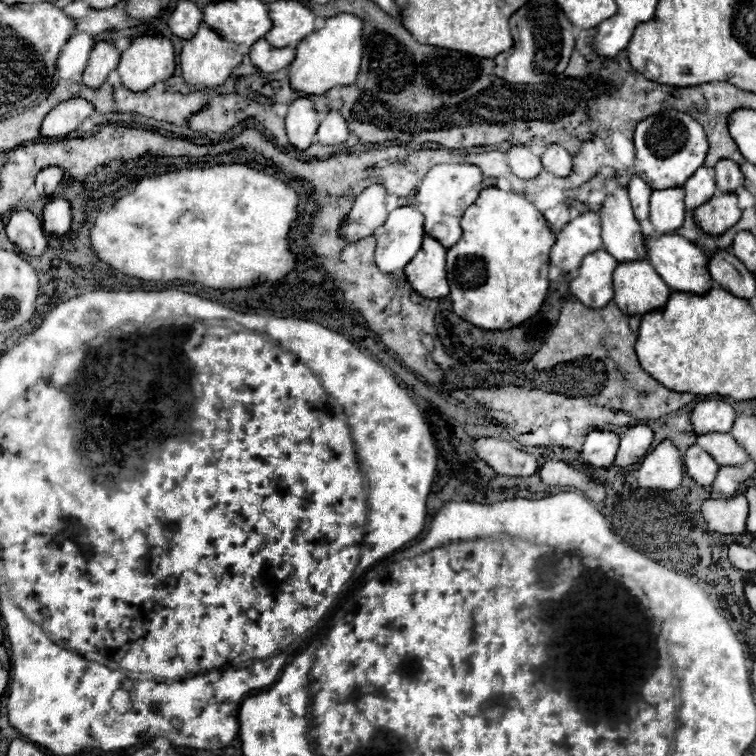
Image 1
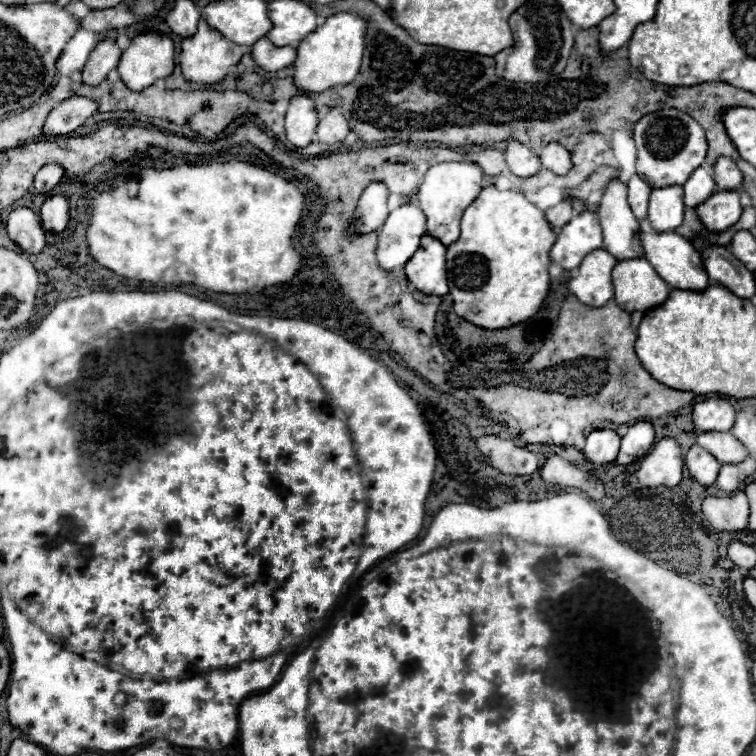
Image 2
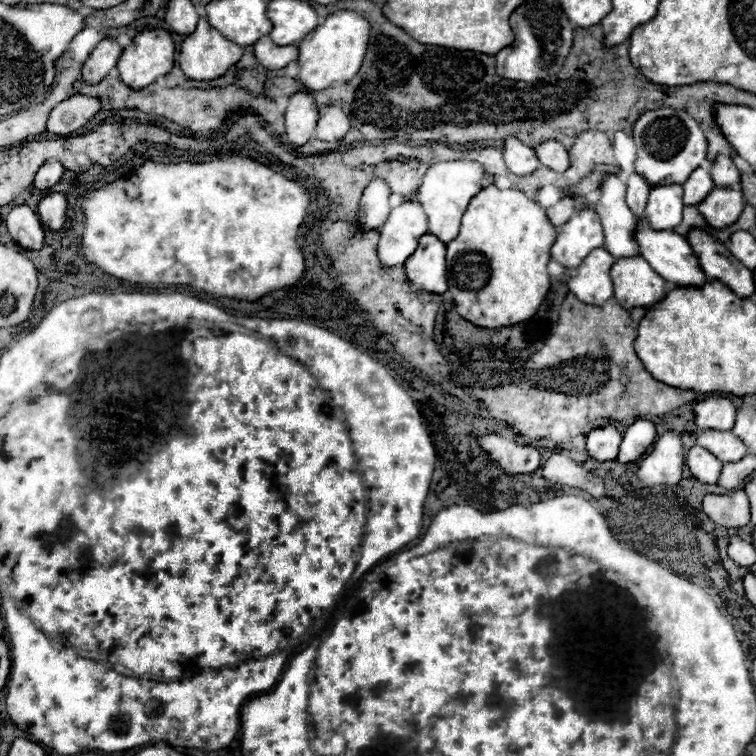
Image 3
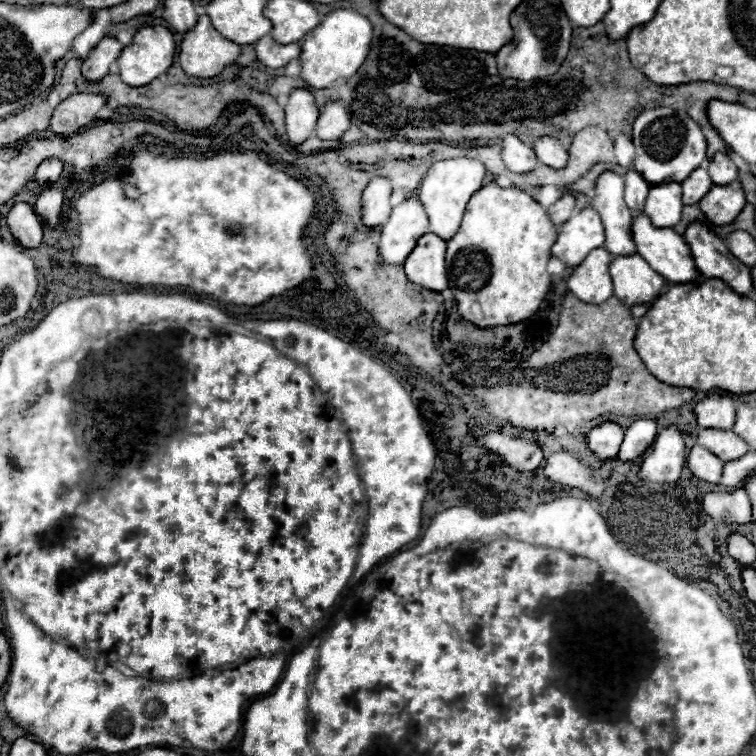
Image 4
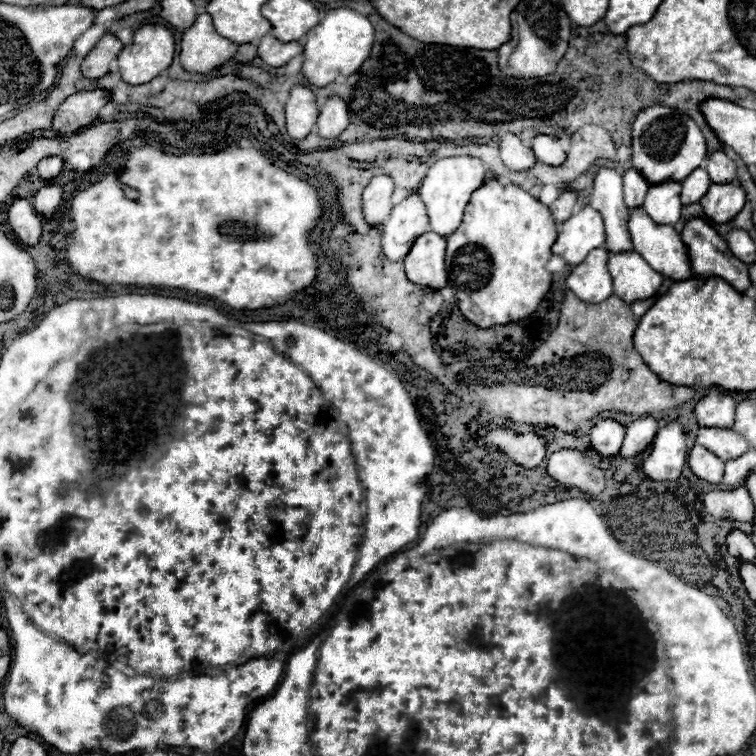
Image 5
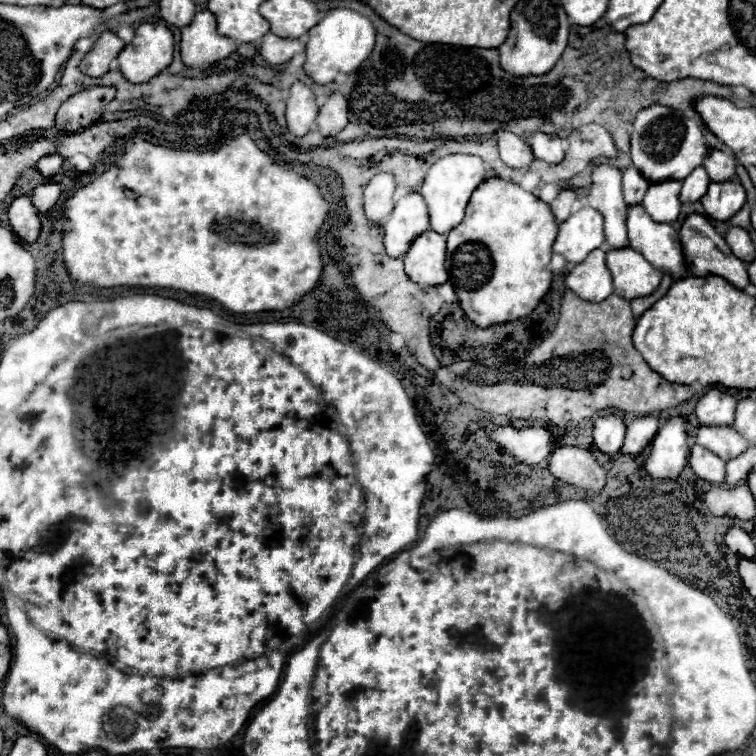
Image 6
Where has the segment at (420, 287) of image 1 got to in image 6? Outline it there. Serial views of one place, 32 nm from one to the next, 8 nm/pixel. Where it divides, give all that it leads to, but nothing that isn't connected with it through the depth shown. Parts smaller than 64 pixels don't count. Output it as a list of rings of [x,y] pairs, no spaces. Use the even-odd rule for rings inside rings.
[[[430,230],[414,240],[410,252],[404,256],[404,268],[412,282],[442,286],[448,280],[444,266],[446,260],[446,236]]]

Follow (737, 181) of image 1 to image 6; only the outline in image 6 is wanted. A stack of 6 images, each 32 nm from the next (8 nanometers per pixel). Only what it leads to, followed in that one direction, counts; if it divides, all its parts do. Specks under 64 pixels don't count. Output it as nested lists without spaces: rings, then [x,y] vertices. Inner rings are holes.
[[[712,150],[704,160],[704,168],[712,182],[732,180],[736,176],[736,160],[722,150]]]

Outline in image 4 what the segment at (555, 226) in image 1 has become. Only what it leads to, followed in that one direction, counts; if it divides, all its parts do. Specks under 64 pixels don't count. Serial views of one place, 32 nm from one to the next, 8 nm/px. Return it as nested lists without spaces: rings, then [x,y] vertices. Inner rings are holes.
[[[564,194],[556,204],[552,204],[552,206],[548,208],[548,216],[550,216],[550,220],[552,220],[556,226],[560,226],[560,224],[564,224],[566,220],[570,220],[572,210],[574,210],[574,196],[572,196],[572,194]]]

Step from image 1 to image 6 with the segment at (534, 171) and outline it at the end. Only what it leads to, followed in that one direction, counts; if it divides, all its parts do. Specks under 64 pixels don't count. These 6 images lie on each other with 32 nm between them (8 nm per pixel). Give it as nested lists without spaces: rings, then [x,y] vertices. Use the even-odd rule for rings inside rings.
[[[504,130],[498,134],[498,152],[502,162],[508,168],[526,168],[534,162],[534,154],[530,150],[530,146],[516,134]]]

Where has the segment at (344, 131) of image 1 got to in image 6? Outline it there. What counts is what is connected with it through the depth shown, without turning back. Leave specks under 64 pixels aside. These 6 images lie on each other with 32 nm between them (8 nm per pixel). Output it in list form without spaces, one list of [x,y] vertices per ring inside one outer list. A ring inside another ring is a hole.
[[[330,94],[326,104],[320,108],[316,128],[322,136],[336,136],[348,124],[348,102],[342,94]]]

